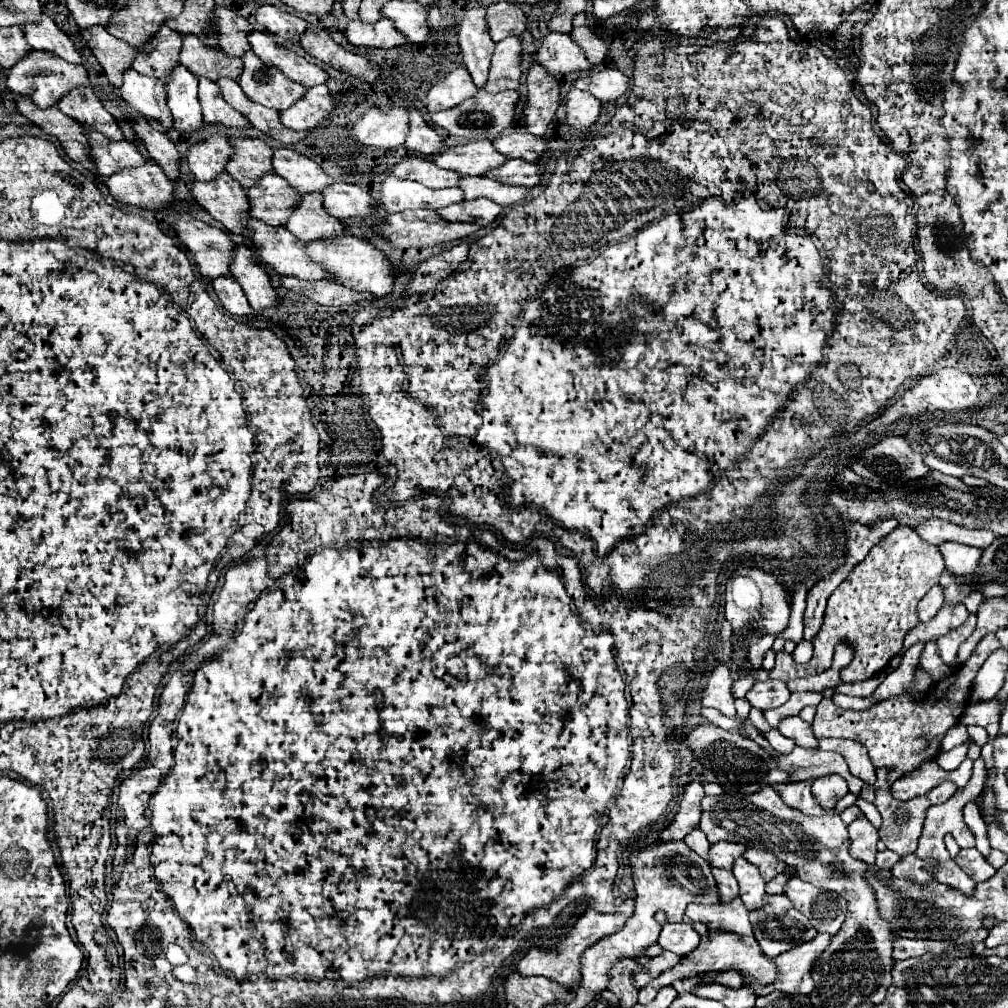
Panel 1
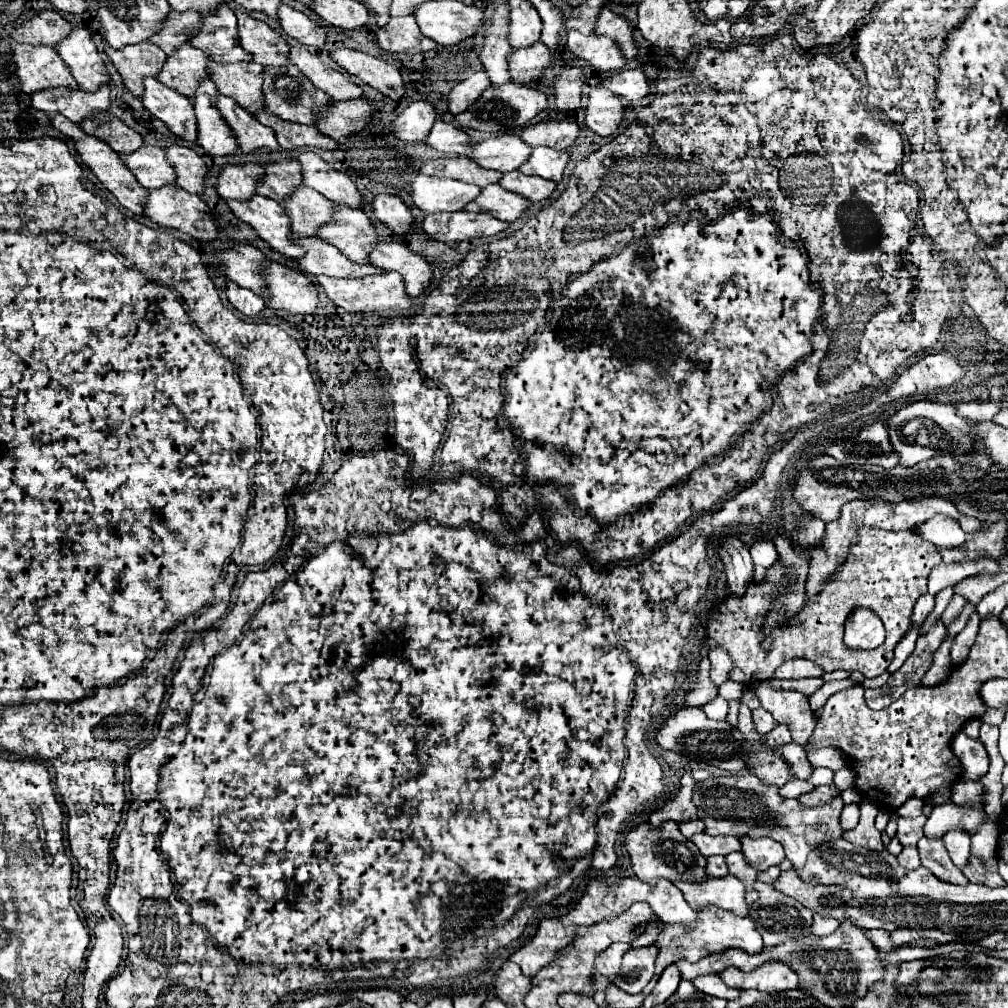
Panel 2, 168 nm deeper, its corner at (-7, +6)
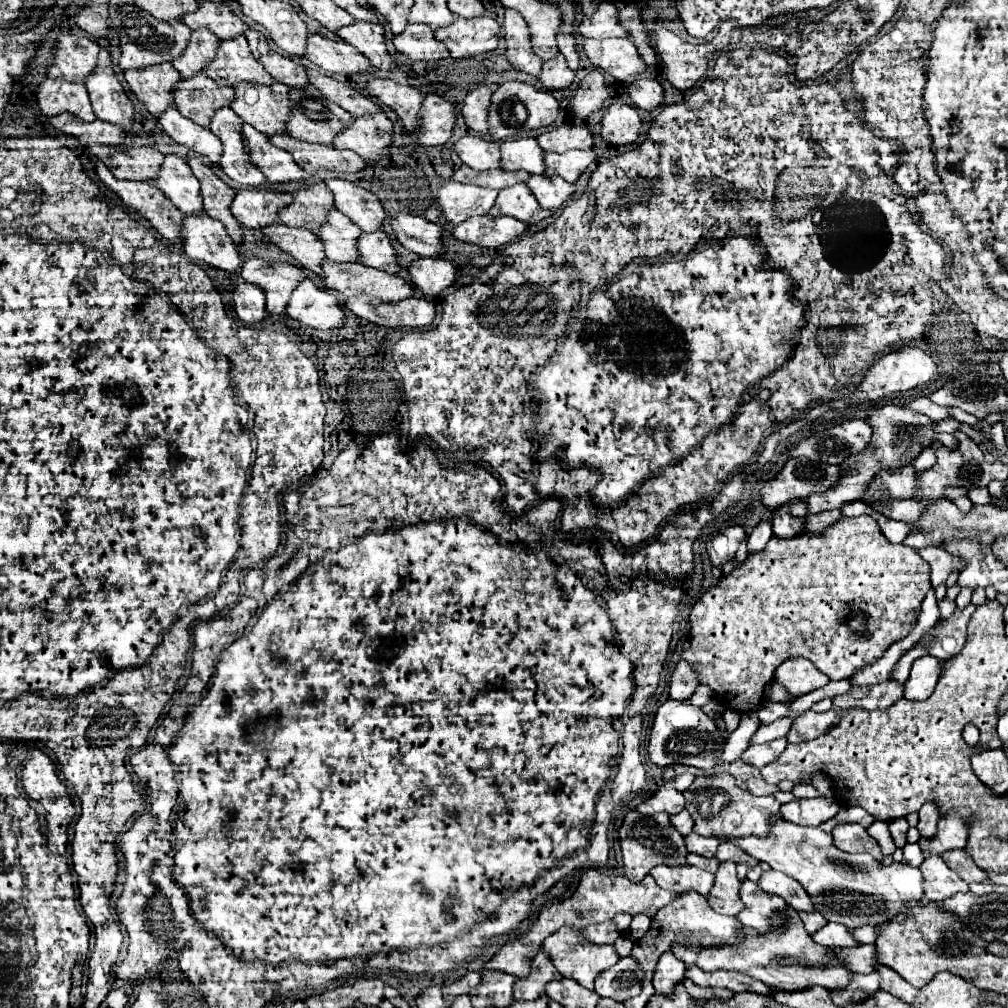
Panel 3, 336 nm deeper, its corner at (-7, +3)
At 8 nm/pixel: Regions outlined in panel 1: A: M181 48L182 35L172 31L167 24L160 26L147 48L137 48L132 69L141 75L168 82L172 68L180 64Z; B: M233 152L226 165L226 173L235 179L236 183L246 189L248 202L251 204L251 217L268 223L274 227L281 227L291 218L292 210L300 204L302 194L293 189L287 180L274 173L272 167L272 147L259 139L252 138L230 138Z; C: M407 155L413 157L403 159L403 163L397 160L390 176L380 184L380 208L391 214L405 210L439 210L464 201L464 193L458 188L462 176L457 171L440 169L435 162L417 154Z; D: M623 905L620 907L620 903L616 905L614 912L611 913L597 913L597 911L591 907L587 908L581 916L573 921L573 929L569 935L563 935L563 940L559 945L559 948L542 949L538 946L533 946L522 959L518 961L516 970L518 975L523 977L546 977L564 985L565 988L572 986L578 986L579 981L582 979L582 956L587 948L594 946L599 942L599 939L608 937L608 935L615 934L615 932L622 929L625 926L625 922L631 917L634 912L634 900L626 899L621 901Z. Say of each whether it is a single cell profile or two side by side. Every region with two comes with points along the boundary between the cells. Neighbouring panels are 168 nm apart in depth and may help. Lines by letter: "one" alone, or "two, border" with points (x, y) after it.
A: one
B: two, border (273, 172), (268, 171), (254, 185), (246, 189)
C: two, border (390, 176), (411, 179), (431, 188), (457, 188)
D: one

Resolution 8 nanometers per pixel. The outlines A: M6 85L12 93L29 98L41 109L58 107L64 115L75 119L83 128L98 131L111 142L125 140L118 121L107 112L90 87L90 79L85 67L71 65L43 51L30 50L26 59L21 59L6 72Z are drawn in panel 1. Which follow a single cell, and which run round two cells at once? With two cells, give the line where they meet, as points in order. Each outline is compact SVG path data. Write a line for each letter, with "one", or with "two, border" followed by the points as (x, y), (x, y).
A: two, border (89, 86), (73, 88), (56, 103), (56, 106)

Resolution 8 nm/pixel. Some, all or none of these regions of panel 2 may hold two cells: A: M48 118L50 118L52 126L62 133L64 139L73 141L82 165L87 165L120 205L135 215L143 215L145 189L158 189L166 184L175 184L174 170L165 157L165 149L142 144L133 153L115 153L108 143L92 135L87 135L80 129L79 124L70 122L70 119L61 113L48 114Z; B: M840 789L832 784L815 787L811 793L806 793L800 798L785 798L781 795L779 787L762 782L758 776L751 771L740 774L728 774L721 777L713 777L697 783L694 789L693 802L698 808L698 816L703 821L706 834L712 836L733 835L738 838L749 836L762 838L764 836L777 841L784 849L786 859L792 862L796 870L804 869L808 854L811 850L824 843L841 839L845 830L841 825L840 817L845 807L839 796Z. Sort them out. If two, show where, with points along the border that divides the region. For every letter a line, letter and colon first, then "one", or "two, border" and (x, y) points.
A: two, border (119, 154), (118, 158), (121, 163), (137, 182), (145, 188)
B: two, border (838, 796), (820, 806), (810, 806), (802, 803), (799, 798)

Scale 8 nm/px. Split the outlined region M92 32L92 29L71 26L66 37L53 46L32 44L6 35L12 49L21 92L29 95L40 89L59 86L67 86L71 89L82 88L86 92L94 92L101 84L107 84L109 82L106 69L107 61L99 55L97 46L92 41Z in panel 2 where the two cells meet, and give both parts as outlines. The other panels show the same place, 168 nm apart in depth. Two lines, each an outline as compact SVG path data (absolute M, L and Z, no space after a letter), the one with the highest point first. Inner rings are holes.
M71 26L66 37L53 45L79 88L86 92L94 92L101 84L109 82L107 61L99 55L97 46L92 41L92 32L92 29Z
M6 35L13 53L21 92L29 95L40 89L67 86L79 88L64 61L50 45L32 44Z

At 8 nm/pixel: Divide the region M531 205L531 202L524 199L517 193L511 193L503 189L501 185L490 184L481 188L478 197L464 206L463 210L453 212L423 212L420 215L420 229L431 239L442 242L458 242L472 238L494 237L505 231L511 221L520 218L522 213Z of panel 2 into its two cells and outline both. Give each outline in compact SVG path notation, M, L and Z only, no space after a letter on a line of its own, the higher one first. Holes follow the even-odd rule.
M490 184L481 188L478 197L468 202L463 211L488 213L499 221L510 224L519 219L530 205L531 202L521 195L511 193L501 185Z
M468 211L423 212L420 229L431 239L442 242L458 242L472 238L494 237L505 231L509 224L488 213Z

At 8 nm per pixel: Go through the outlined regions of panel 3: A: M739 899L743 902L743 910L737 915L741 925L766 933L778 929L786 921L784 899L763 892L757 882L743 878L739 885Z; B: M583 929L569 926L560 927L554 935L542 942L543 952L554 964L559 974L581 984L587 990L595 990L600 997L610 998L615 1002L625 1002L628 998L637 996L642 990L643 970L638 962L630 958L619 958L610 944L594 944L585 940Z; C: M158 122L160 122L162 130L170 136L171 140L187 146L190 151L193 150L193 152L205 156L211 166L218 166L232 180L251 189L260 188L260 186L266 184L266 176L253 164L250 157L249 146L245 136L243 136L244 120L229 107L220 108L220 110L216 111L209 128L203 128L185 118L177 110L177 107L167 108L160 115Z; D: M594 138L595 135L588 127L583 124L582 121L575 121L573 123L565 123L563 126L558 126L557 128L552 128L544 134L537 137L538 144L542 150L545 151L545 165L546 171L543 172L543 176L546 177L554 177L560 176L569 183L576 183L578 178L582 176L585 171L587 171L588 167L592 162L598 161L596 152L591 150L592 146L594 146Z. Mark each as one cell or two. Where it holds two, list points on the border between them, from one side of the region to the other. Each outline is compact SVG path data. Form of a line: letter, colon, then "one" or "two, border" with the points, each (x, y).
A: one
B: two, border (619, 959), (604, 969), (593, 980), (593, 988)
C: two, border (208, 129), (222, 144), (219, 166)
D: two, border (590, 149), (569, 150), (561, 153), (547, 151), (545, 153)

